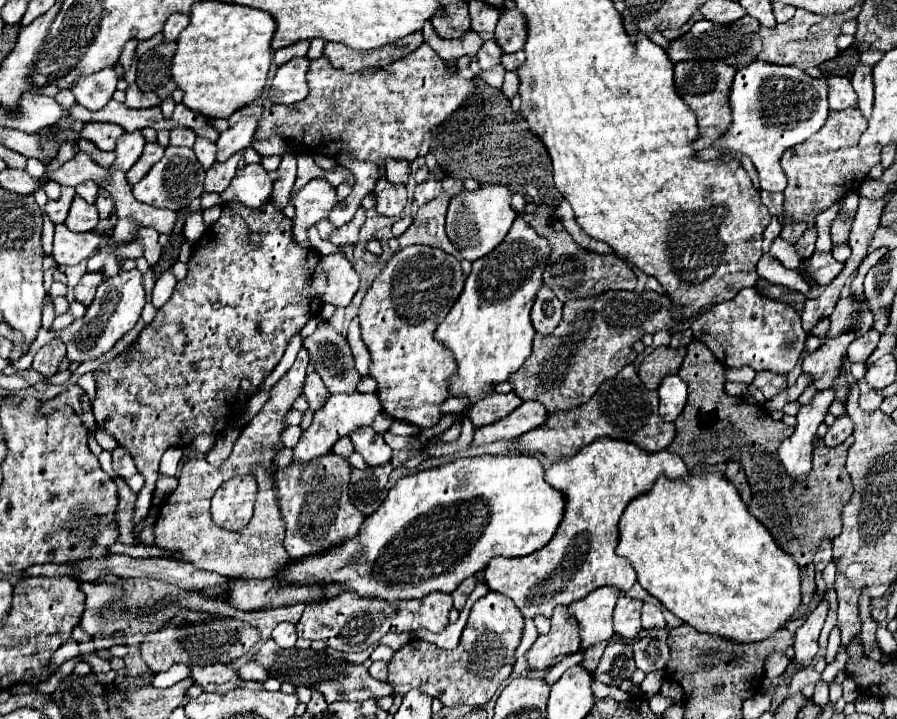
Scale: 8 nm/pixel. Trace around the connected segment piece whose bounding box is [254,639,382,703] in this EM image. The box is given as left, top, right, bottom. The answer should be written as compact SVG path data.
M268 639L256 653L254 659L260 661L270 677L278 681L290 681L294 687L304 685L310 687L312 691L320 691L328 703L344 699L344 701L362 701L368 697L380 697L382 687L376 685L376 681L368 675L368 669L364 665L356 663L346 663L346 661L334 661L332 657L326 657L324 651L314 651L314 649L282 649L278 647L272 639Z

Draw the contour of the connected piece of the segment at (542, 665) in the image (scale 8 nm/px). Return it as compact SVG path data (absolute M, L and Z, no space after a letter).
M558 605L558 609L554 609L554 613L550 617L550 621L552 621L550 633L538 635L538 639L526 653L526 661L528 661L530 669L534 669L534 671L550 669L558 657L580 651L580 637L576 631L576 623L568 619L566 611L568 609L562 605Z

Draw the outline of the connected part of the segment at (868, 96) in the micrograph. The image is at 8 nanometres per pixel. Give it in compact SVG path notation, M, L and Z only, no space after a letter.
M858 63L854 75L852 75L852 87L858 95L858 109L864 117L870 117L872 113L872 93L874 93L874 85L872 85L872 67L870 65L862 65Z

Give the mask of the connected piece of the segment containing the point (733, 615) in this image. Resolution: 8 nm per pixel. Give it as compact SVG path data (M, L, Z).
M708 473L708 475L692 475L688 479L682 481L670 481L666 477L658 477L658 481L654 483L654 487L640 495L638 499L634 499L620 521L620 543L616 547L618 555L624 555L630 559L632 567L638 573L638 583L650 593L654 595L670 613L674 613L676 617L680 617L684 623L694 625L694 629L702 631L702 633L710 633L710 635L720 635L726 637L730 641L738 641L738 643L760 643L768 637L772 637L772 633L776 633L778 629L782 629L790 617L798 611L800 607L800 569L796 565L796 561L782 549L778 549L776 541L770 537L770 531L756 519L750 515L750 511L746 509L744 501L740 499L738 491L734 489L734 485L720 473Z

